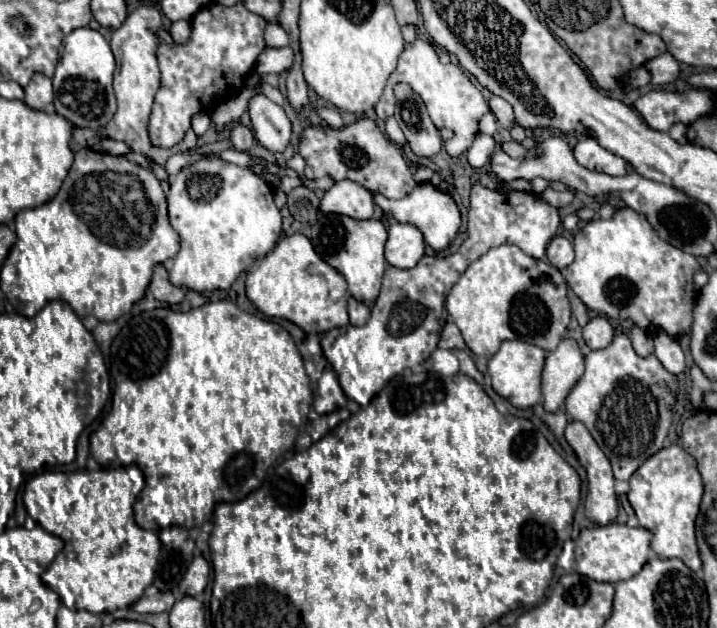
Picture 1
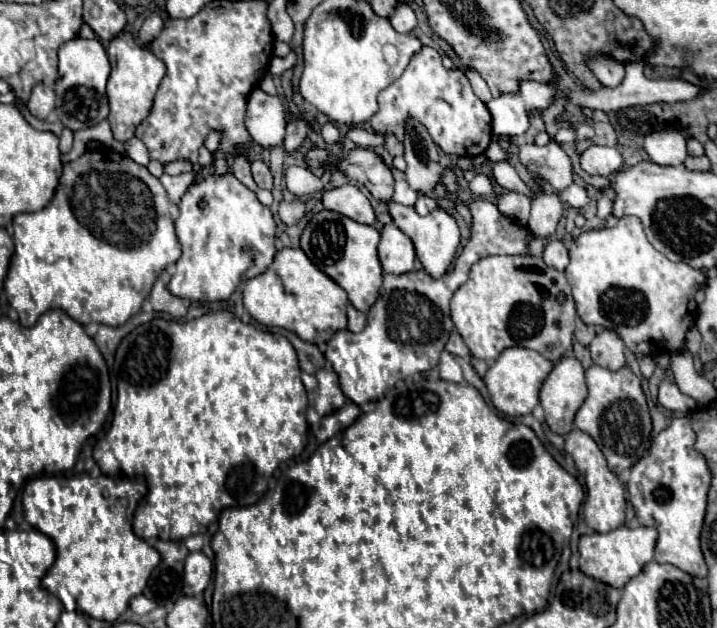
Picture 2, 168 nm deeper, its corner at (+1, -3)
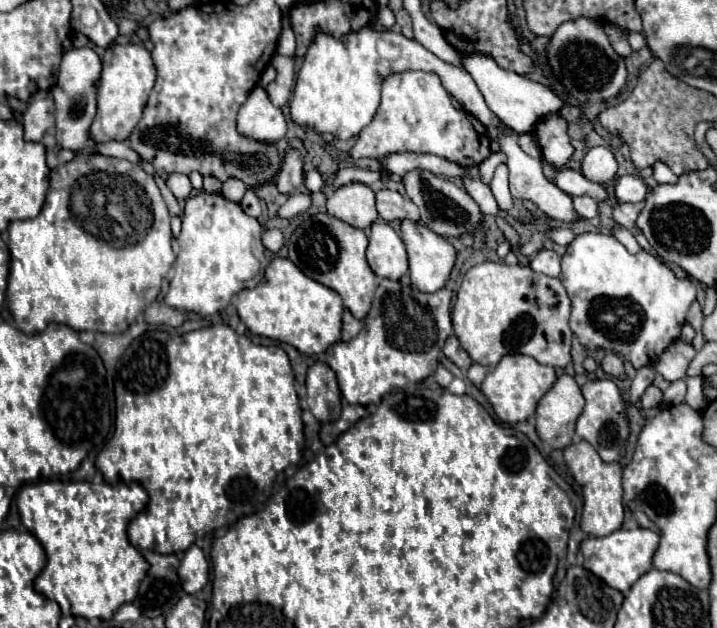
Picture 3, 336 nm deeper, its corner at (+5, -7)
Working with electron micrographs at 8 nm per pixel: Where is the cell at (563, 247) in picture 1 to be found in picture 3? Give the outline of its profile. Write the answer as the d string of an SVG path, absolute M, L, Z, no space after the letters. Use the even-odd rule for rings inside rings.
M541 249L527 265L529 265L533 271L537 271L537 273L545 273L547 277L559 277L561 257L559 257L555 251Z

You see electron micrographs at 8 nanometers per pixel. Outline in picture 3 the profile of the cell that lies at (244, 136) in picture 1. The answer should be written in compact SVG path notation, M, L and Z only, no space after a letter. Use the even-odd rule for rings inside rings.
M227 179L223 183L223 187L221 187L221 197L225 197L227 201L233 201L233 203L239 203L243 199L245 191L247 191L247 187L245 187L243 181L239 181L239 179Z

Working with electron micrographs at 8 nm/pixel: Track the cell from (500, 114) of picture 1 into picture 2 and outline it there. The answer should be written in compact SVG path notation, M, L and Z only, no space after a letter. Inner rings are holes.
M463 69L463 73L469 77L469 81L471 81L471 87L473 87L475 95L477 95L483 103L491 101L491 91L489 91L487 83L479 77L479 73L475 73L475 71L471 71L471 69Z

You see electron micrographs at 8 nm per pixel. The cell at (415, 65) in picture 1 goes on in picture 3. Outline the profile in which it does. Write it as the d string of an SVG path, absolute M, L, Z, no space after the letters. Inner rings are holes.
M403 71L385 77L379 109L373 121L359 133L351 157L385 157L405 151L433 153L461 167L475 167L489 157L491 147L485 127L453 103L453 97L445 91L435 73Z

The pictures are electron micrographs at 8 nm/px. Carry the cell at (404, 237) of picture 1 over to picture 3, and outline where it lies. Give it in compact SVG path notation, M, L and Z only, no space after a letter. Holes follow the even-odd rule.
M375 221L371 225L367 263L373 273L377 273L377 277L385 279L397 281L407 273L407 253L403 239L385 221Z

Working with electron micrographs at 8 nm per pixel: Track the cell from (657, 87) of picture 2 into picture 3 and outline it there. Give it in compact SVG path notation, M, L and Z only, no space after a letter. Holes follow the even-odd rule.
M457 51L459 59L461 59L461 65L465 67L465 71L473 77L473 81L477 83L481 95L485 97L485 103L487 107L499 117L499 121L515 131L515 133L529 133L533 131L533 125L545 117L545 113L555 113L563 107L563 101L561 97L557 97L549 87L545 87L543 83L535 83L535 81L529 81L527 77L515 73L515 71L505 71L501 69L493 57L485 55L485 53L461 53Z

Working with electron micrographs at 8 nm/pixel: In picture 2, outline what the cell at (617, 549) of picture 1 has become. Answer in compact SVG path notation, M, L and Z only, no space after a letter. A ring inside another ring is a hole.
M619 527L609 533L591 533L591 535L581 535L579 539L579 569L597 579L605 581L607 585L613 585L621 589L629 579L637 577L641 573L643 565L653 559L653 549L657 541L657 531L653 527Z

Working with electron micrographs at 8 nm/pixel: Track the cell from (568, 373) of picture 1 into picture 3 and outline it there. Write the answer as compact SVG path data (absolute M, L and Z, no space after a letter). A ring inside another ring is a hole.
M561 375L543 395L535 412L536 432L553 449L565 449L573 443L575 421L581 415L585 399L573 377Z

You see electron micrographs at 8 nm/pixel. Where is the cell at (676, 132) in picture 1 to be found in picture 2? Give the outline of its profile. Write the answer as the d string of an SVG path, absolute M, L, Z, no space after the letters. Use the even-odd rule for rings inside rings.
M661 129L645 135L645 151L659 165L681 165L687 157L687 137L677 129Z

